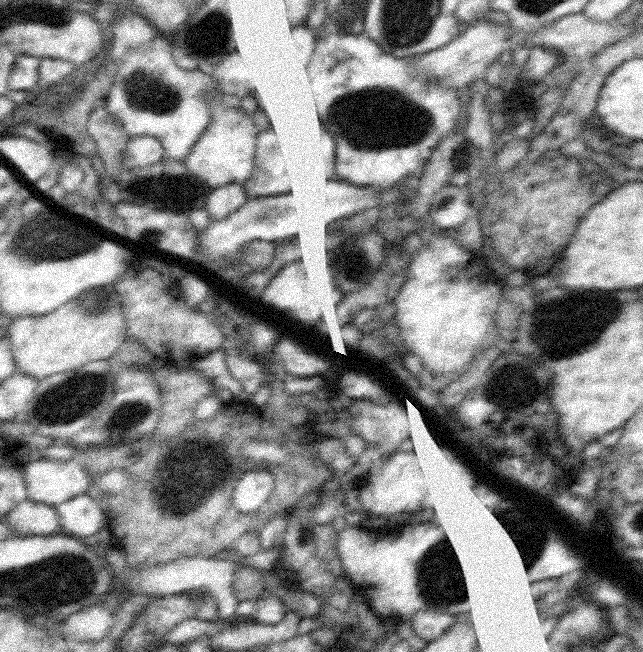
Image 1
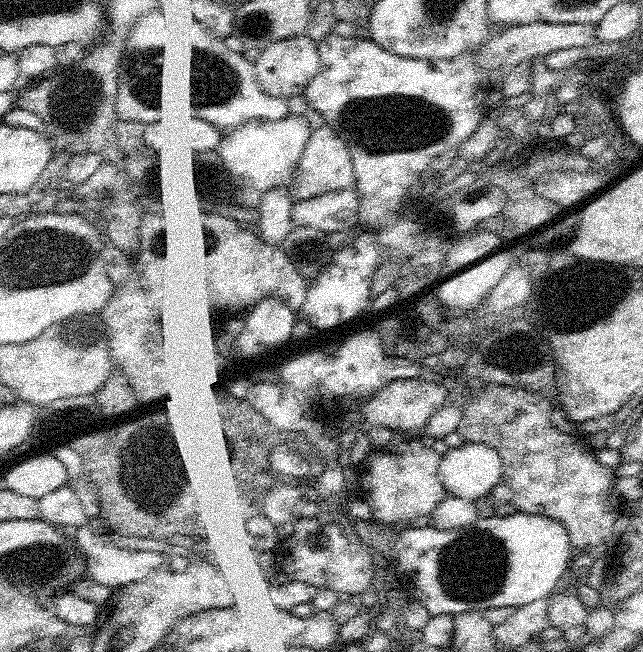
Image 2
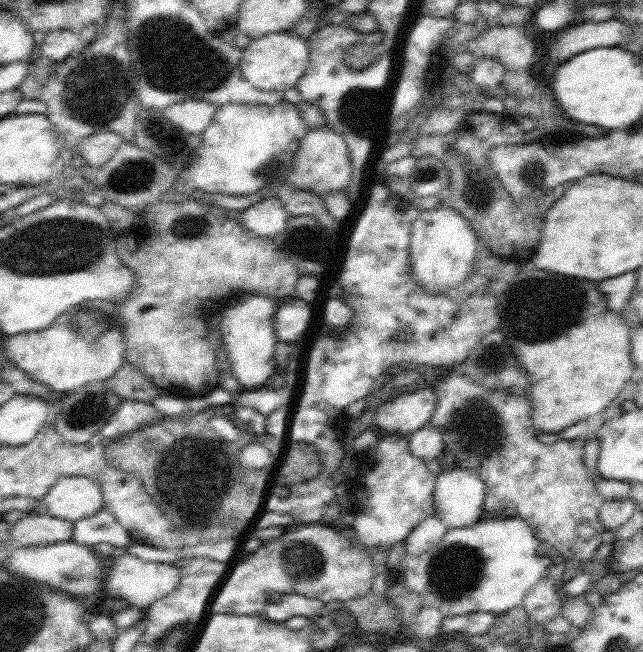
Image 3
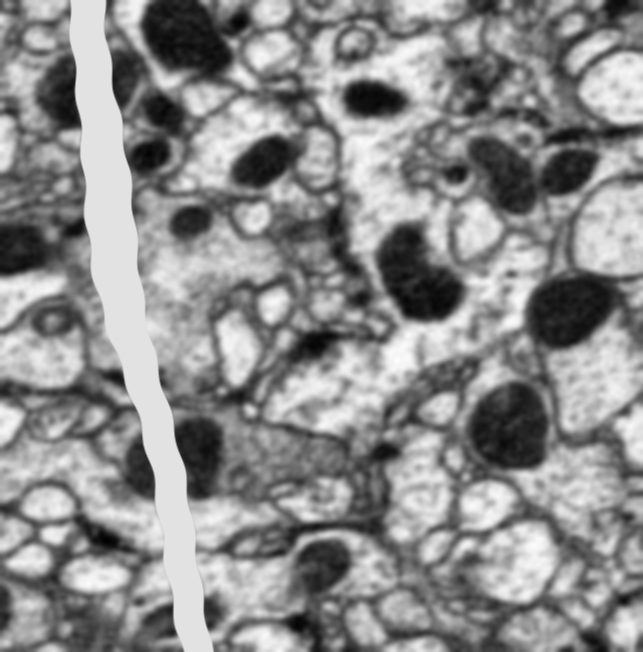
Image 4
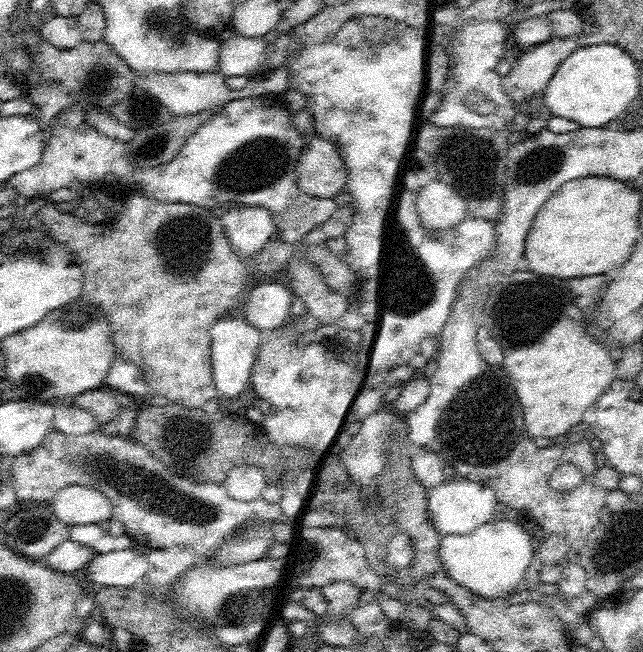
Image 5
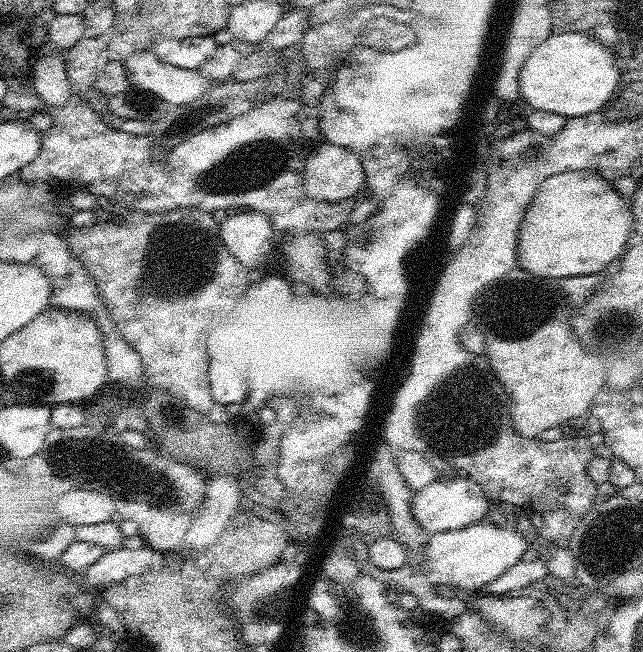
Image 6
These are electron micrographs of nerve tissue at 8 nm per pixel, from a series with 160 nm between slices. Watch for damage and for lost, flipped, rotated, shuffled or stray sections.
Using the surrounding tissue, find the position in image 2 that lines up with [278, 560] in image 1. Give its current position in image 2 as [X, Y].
[289, 552]

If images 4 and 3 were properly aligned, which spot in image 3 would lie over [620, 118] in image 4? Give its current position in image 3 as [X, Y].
[592, 115]

